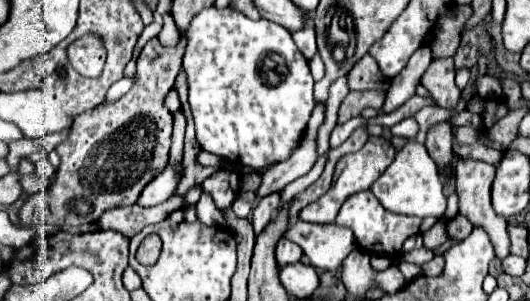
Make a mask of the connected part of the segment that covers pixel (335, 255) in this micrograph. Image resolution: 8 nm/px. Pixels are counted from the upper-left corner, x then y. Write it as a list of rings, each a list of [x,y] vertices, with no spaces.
[[[298,220],[283,235],[296,242],[310,266],[318,270],[336,270],[342,260],[356,248],[352,230],[338,224],[310,224]]]

